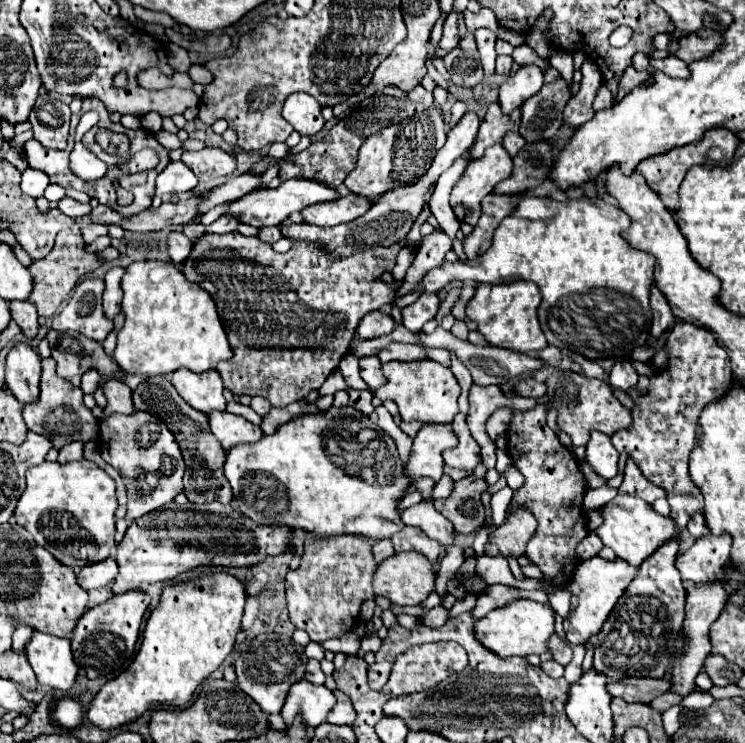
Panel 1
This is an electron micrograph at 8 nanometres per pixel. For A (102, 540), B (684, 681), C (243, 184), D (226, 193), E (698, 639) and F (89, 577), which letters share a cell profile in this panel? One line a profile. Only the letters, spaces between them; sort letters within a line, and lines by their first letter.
A
B E
C D
F

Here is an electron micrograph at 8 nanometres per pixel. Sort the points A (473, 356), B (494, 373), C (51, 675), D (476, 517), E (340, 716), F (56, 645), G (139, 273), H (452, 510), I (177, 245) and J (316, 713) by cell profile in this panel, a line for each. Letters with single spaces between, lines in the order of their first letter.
A B
C F
D H
E
G
I
J

